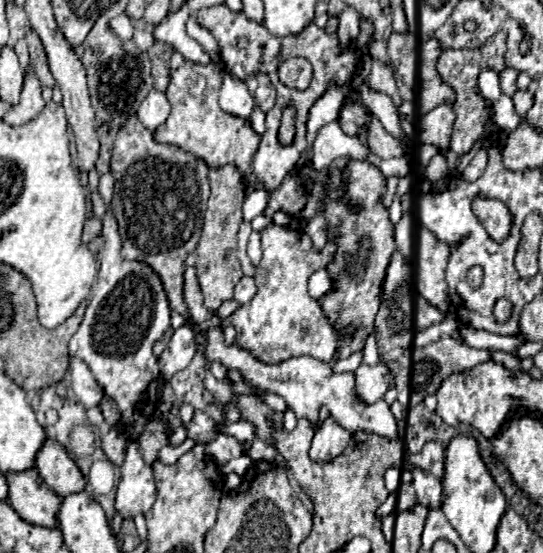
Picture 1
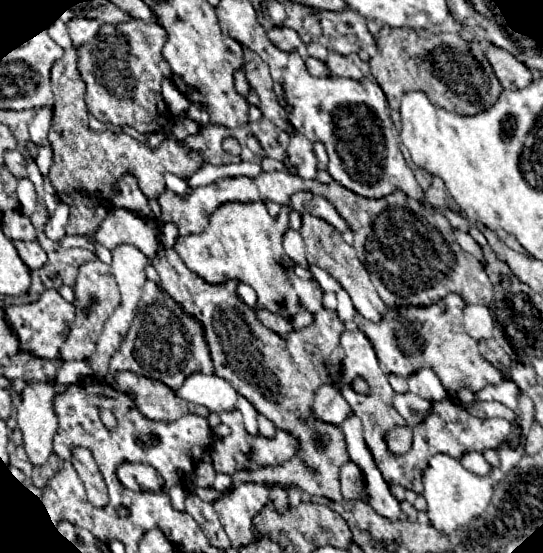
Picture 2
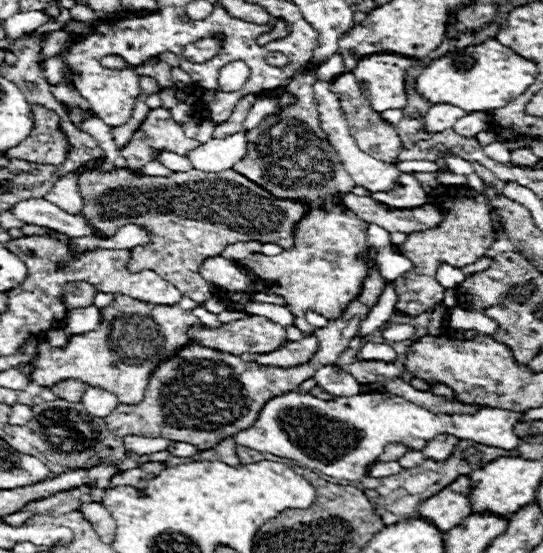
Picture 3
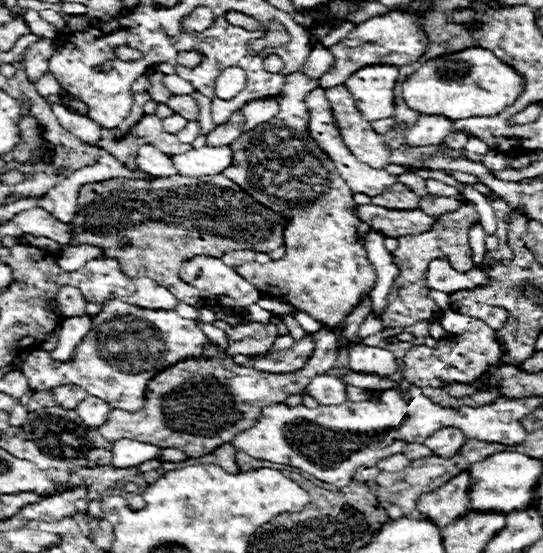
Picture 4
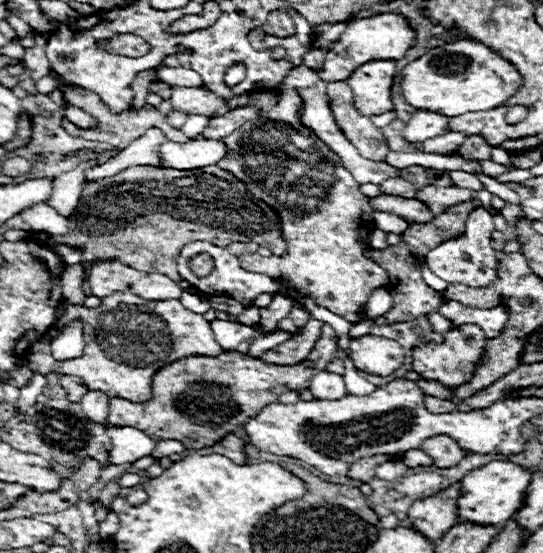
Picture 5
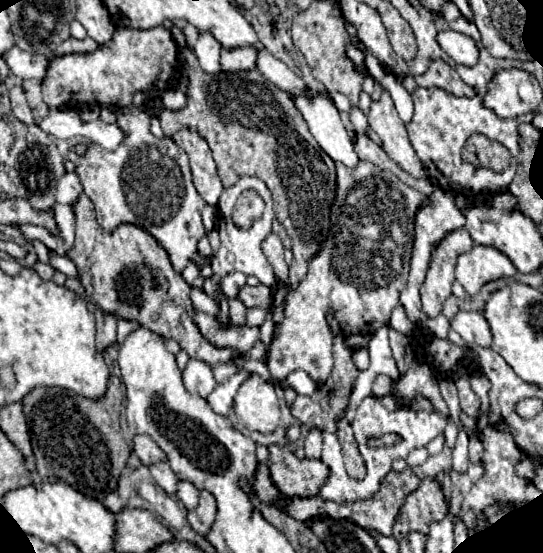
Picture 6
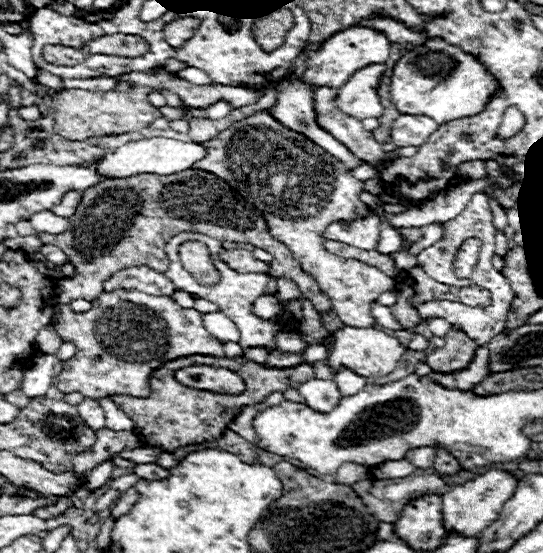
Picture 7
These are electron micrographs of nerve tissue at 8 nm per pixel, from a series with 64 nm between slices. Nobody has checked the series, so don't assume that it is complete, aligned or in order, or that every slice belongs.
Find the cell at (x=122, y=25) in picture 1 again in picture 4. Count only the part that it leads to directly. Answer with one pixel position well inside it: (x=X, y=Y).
(x=18, y=415)

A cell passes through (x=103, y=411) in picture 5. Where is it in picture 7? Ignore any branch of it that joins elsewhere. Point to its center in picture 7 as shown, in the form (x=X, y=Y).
(x=92, y=413)

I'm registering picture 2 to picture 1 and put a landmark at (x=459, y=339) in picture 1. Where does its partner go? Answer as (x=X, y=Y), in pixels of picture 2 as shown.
(x=82, y=358)

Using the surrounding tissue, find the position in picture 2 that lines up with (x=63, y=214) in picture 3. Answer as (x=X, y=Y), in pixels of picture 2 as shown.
(x=364, y=473)

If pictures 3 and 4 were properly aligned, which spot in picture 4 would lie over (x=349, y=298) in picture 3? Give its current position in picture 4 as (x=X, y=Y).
(x=345, y=305)

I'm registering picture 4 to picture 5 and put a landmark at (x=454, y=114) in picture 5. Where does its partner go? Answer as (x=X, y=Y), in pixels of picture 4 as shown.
(x=450, y=121)

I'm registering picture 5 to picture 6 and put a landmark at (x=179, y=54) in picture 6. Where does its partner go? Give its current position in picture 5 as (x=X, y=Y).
(x=33, y=246)

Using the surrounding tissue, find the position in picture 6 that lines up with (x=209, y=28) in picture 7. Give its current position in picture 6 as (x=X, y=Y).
(x=456, y=99)

